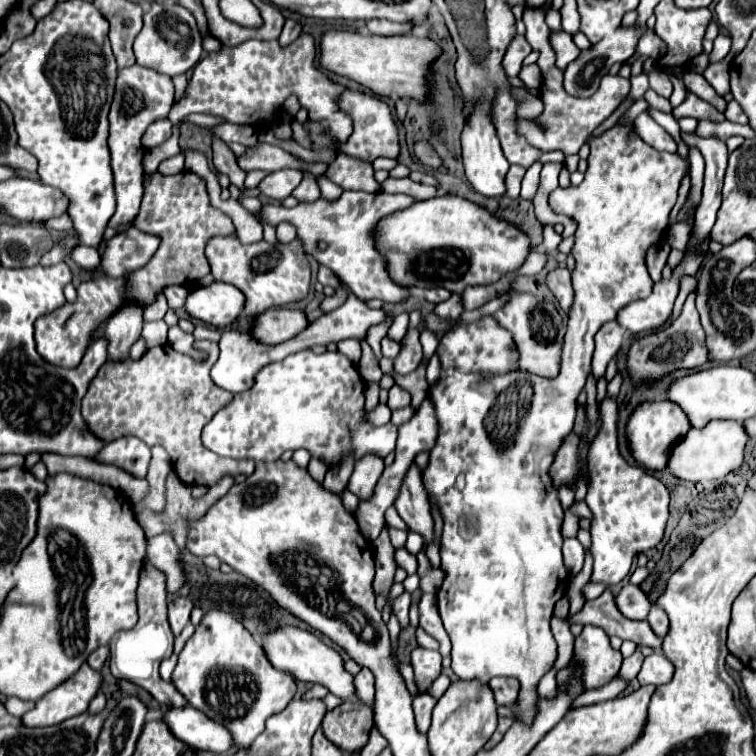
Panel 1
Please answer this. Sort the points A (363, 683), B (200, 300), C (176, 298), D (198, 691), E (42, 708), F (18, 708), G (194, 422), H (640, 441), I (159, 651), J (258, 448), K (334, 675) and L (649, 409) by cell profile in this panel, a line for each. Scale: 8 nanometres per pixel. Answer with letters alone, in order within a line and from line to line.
A
B
C
D
E
F
G
H L
I
J
K

